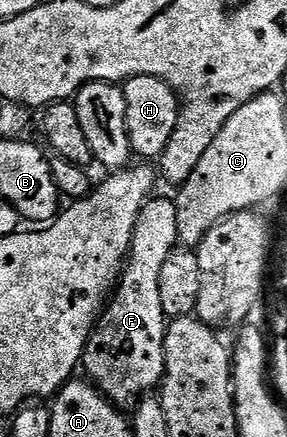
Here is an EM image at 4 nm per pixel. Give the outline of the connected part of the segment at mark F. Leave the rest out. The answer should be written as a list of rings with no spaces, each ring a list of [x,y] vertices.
[[[154,197],[145,203],[138,221],[134,225],[132,247],[128,250],[128,258],[120,276],[120,282],[114,288],[110,302],[105,306],[98,322],[92,329],[92,336],[84,346],[82,371],[91,380],[97,391],[113,404],[131,404],[151,389],[159,388],[164,377],[164,332],[166,318],[162,309],[161,294],[159,292],[159,277],[163,262],[180,243],[178,231],[178,213],[176,204],[171,198],[159,199]]]

